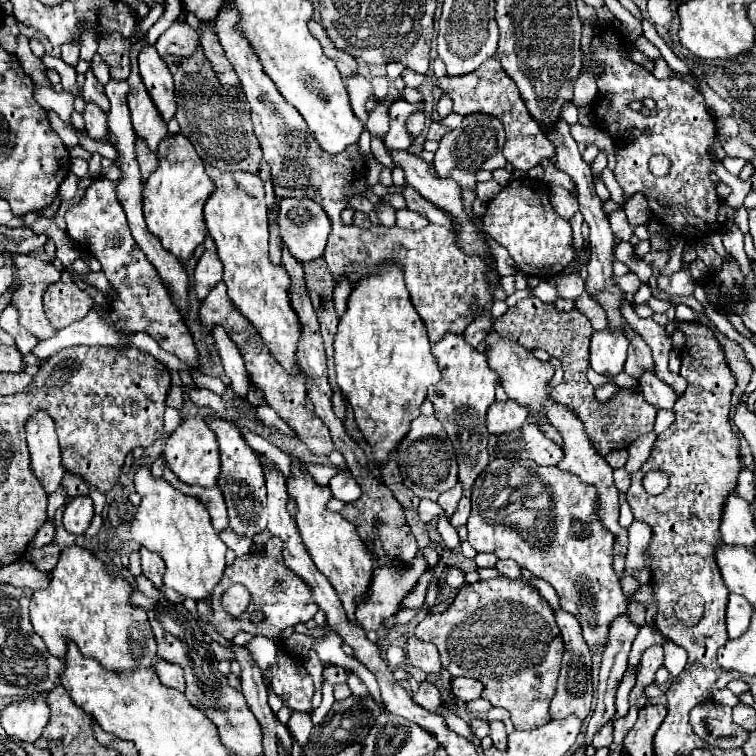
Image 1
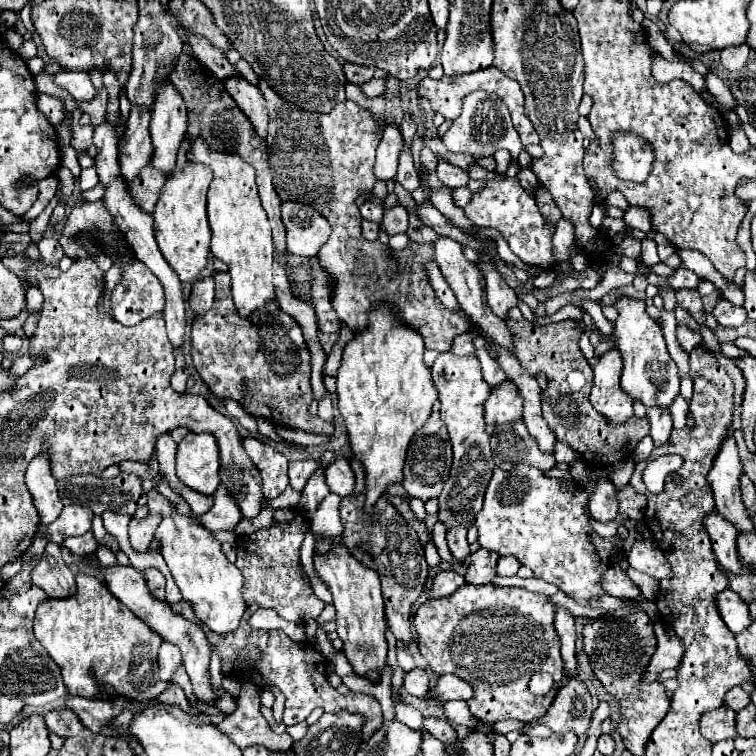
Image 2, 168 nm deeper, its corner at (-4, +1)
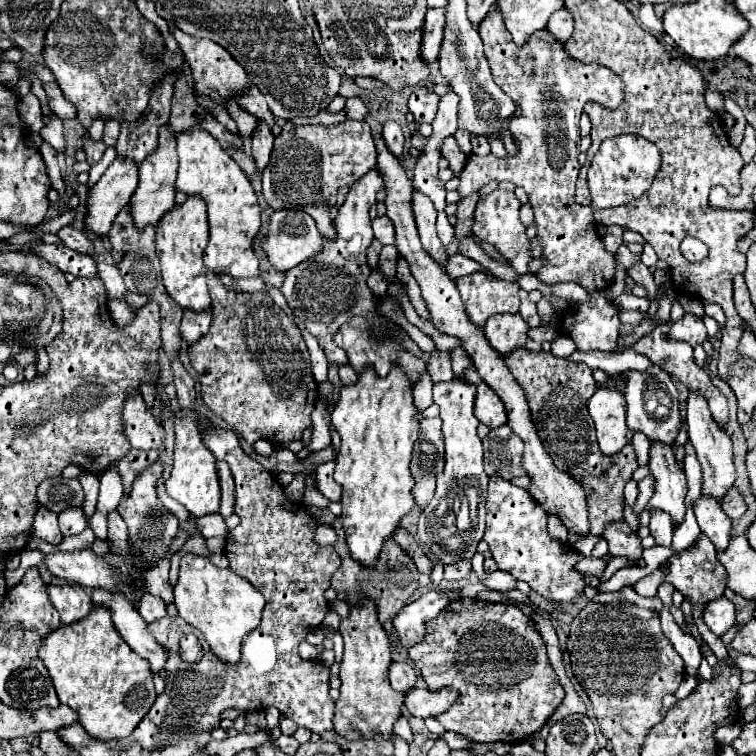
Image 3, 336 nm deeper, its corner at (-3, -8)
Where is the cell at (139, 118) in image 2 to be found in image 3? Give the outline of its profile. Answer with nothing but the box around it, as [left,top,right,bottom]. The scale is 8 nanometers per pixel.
[85,159,137,237]

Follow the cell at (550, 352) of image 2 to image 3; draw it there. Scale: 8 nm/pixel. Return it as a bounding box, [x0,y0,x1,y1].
[505,349,639,537]

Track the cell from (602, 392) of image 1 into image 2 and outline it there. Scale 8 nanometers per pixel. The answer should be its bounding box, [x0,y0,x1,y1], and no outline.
[590,348,634,424]

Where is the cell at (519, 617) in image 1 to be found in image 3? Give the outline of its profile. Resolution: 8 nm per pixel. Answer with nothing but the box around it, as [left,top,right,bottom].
[409,599,565,743]

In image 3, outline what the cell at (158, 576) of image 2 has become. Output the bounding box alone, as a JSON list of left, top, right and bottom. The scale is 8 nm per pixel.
[137,593,165,623]

